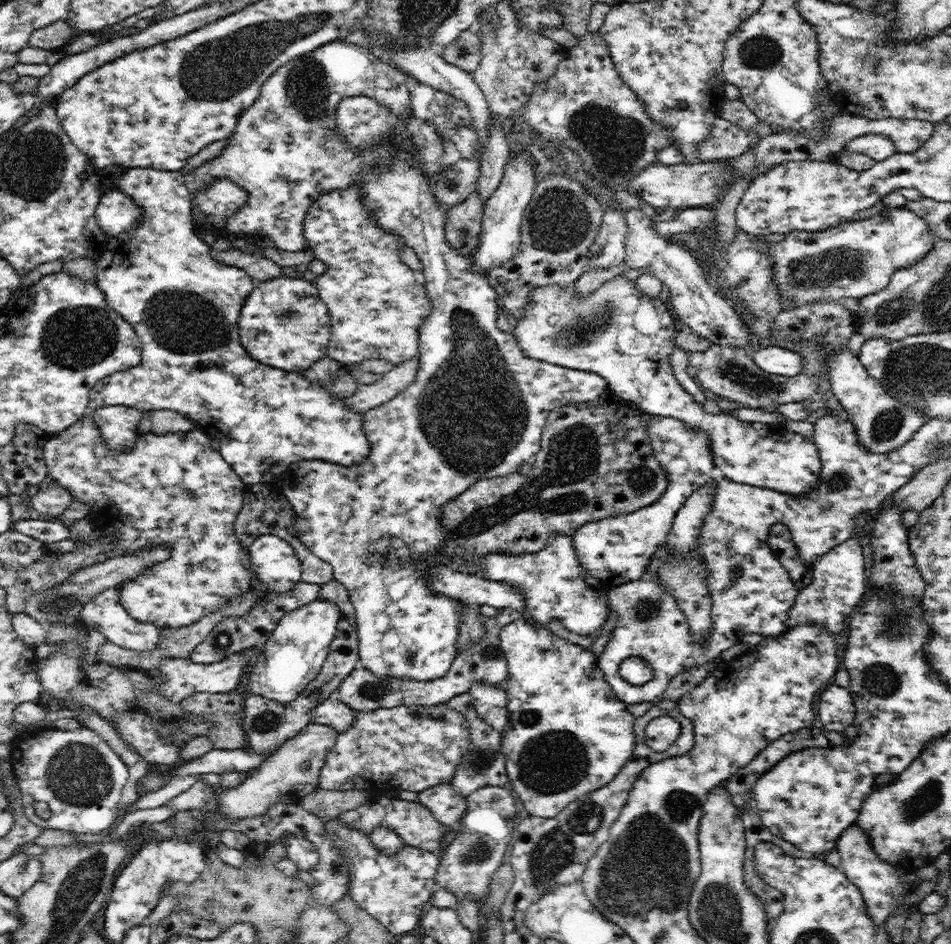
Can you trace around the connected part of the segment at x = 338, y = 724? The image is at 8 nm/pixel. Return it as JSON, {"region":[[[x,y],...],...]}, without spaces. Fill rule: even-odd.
{"region":[[[328,697],[311,710],[313,723],[330,726],[336,731],[344,732],[355,719],[355,712],[342,701]]]}

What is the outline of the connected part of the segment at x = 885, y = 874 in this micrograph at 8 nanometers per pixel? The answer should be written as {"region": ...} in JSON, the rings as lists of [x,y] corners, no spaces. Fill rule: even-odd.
{"region":[[[856,824],[846,828],[842,833],[836,850],[842,856],[841,865],[848,881],[860,889],[873,923],[885,926],[888,918],[898,910],[904,896],[908,896],[912,891],[908,891],[904,885],[903,872],[905,871],[898,869],[892,863],[882,861],[872,847],[870,835],[862,831],[860,827],[856,828]]]}

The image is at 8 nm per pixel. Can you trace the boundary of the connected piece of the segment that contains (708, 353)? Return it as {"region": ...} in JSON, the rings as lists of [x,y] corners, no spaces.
{"region":[[[711,344],[708,350],[689,351],[688,364],[704,389],[747,408],[776,412],[779,405],[810,399],[817,392],[815,376],[808,376],[803,372],[796,376],[782,376],[766,372],[748,356],[744,347]]]}

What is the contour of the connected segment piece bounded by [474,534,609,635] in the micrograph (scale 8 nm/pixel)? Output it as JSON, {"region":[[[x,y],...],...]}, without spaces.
{"region":[[[556,534],[543,549],[535,553],[516,556],[504,553],[485,554],[479,558],[474,573],[516,587],[524,597],[526,611],[541,625],[556,618],[570,632],[590,635],[601,631],[609,615],[608,603],[599,594],[599,586],[585,581],[586,572],[576,558],[572,536]]]}

